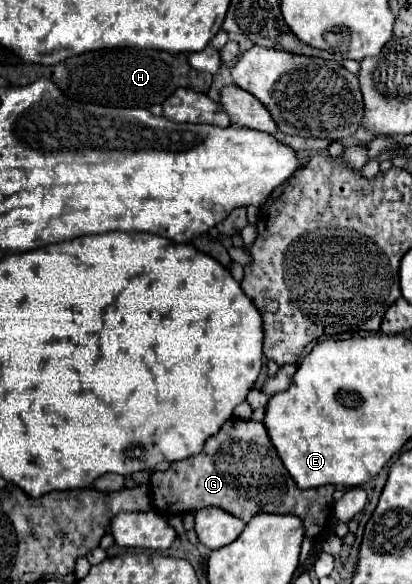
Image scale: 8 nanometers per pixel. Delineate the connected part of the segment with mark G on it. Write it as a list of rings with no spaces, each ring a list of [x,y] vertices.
[[[230,418],[216,438],[204,444],[204,450],[184,462],[174,462],[168,470],[152,472],[152,510],[170,518],[188,512],[196,512],[204,506],[216,506],[224,512],[250,522],[258,512],[298,514],[308,528],[308,536],[316,536],[326,522],[330,508],[334,506],[334,488],[300,490],[292,476],[284,468],[276,448],[270,442],[266,426],[254,420]]]

